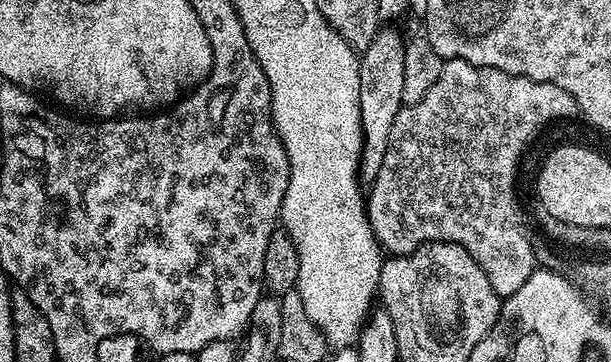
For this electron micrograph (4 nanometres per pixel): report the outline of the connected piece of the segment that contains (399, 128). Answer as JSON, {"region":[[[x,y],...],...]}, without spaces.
{"region":[[[448,60],[441,78],[416,104],[403,106],[389,133],[388,149],[376,180],[365,196],[367,217],[380,249],[391,256],[408,256],[422,244],[449,242],[465,249],[485,270],[500,298],[517,294],[537,270],[535,248],[515,197],[515,171],[527,143],[550,120],[576,115],[575,99],[561,86],[514,76],[505,70],[473,66],[464,60]]]}

